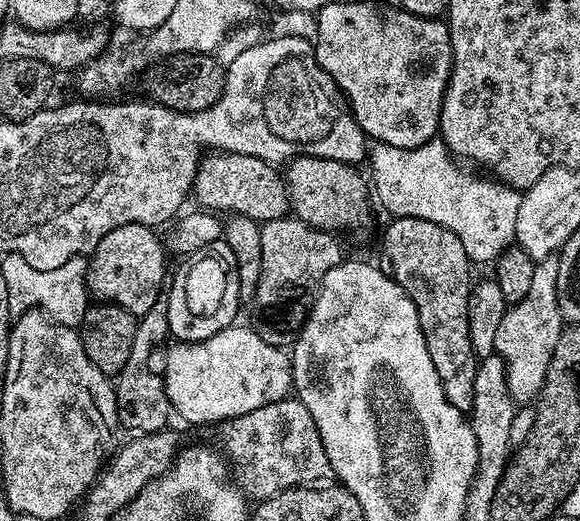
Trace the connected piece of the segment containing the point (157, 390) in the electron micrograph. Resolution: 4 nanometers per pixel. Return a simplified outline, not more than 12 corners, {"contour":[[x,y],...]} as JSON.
{"contour":[[168,291],[136,323],[115,380],[124,429],[168,427],[173,409],[151,366],[170,337]]}

